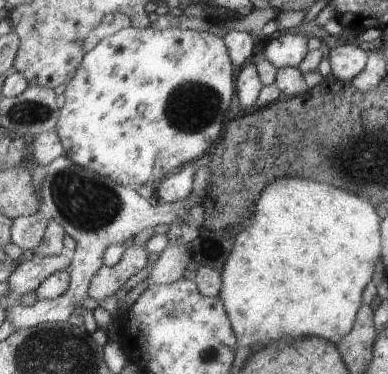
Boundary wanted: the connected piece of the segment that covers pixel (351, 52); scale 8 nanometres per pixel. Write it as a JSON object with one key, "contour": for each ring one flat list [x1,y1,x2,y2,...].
{"contour":[[343,44,329,51,333,75,344,82,351,82,368,64,370,51,361,46]]}

